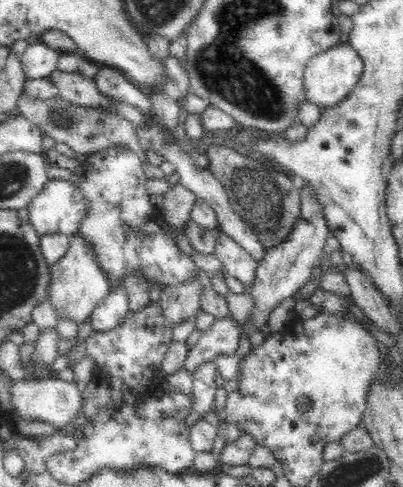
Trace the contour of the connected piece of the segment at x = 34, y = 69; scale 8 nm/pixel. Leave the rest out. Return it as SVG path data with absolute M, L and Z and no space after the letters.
M34 43L22 54L21 66L26 79L48 77L57 69L60 52L46 46L44 43Z

